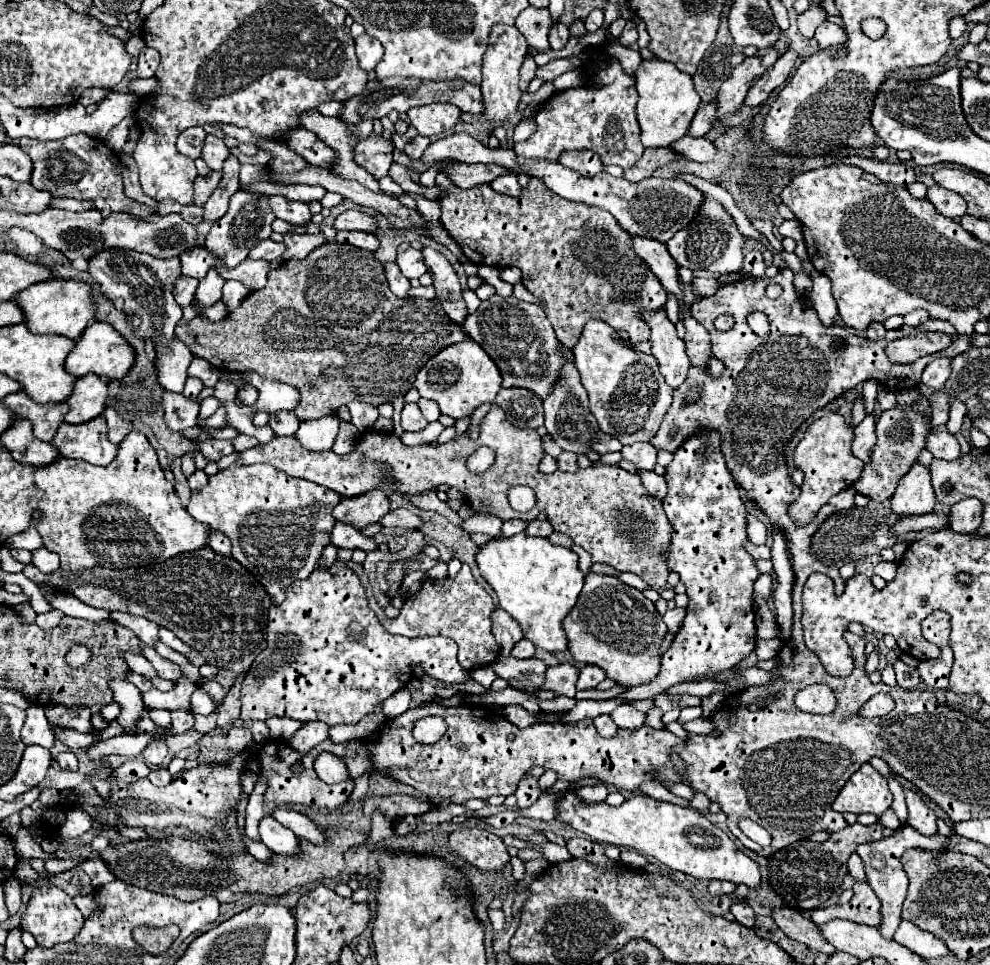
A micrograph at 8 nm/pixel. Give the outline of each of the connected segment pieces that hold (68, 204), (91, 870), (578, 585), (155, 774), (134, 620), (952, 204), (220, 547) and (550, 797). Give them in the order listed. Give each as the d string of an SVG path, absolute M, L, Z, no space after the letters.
M52 199L48 203L48 207L52 209L66 209L66 211L86 211L92 207L92 203L84 203L84 201L76 201L76 199Z
M100 855L98 857L92 857L88 861L82 861L78 867L90 875L94 889L100 889L100 885L110 883L110 881L116 879L114 873L110 873L110 867L106 865L106 861L102 861Z
M518 533L484 543L476 555L476 563L480 575L496 591L500 607L520 623L528 641L550 653L564 651L568 647L562 619L576 605L584 585L584 573L578 569L578 555L574 551L552 545L542 537Z
M154 767L152 771L150 771L150 775L148 775L148 779L154 783L154 785L168 785L170 781L172 781L172 775L168 773L168 769L166 767Z
M114 611L112 619L122 623L124 627L128 627L140 641L144 641L148 647L154 647L154 643L158 641L158 625L148 621L146 617L134 617L134 615L124 615Z
M932 185L926 197L928 201L932 201L936 211L948 219L958 221L962 215L966 215L966 201L962 201L962 197L958 197L958 193L954 191L948 191L940 185Z
M214 531L214 535L212 535L212 539L210 539L210 547L216 551L216 553L220 553L220 555L224 555L224 557L232 557L232 549L230 549L230 541L222 535L222 533L218 533L218 531Z
M544 793L542 801L536 801L532 807L528 807L526 811L520 811L520 815L524 817L534 817L534 819L544 819L550 821L556 815L556 793Z

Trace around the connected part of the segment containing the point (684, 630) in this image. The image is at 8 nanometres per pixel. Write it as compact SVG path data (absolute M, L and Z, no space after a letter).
M704 431L700 435L690 437L684 445L674 453L674 461L666 467L666 483L668 495L664 499L664 511L672 525L670 547L664 553L666 565L670 571L680 575L680 581L686 585L686 595L690 599L686 607L686 617L682 621L680 631L676 633L672 645L662 655L662 669L654 681L648 685L638 685L628 689L616 699L610 701L578 701L572 711L562 721L578 721L584 717L598 717L602 713L612 713L622 699L648 699L667 691L672 685L696 679L700 675L712 675L718 671L726 671L736 667L746 655L754 651L756 643L756 613L752 605L752 585L758 579L760 571L754 565L754 559L744 551L742 543L746 541L746 505L738 495L738 487L726 467L724 455L720 451L720 435L716 431Z

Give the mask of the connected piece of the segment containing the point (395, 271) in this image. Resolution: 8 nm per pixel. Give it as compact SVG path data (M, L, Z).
M384 263L384 269L386 269L386 281L390 285L390 291L396 297L406 297L408 289L410 289L410 281L406 277L402 277L398 265L396 263Z

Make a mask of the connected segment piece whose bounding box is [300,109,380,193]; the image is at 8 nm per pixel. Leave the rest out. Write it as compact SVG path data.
M308 109L300 115L300 125L316 133L318 139L322 139L336 153L336 161L330 165L334 175L366 183L366 187L370 187L374 193L380 191L378 179L374 179L366 169L358 167L352 159L352 147L356 139L364 139L372 133L370 119L356 125L344 125L338 121L338 117L322 117L316 109Z

